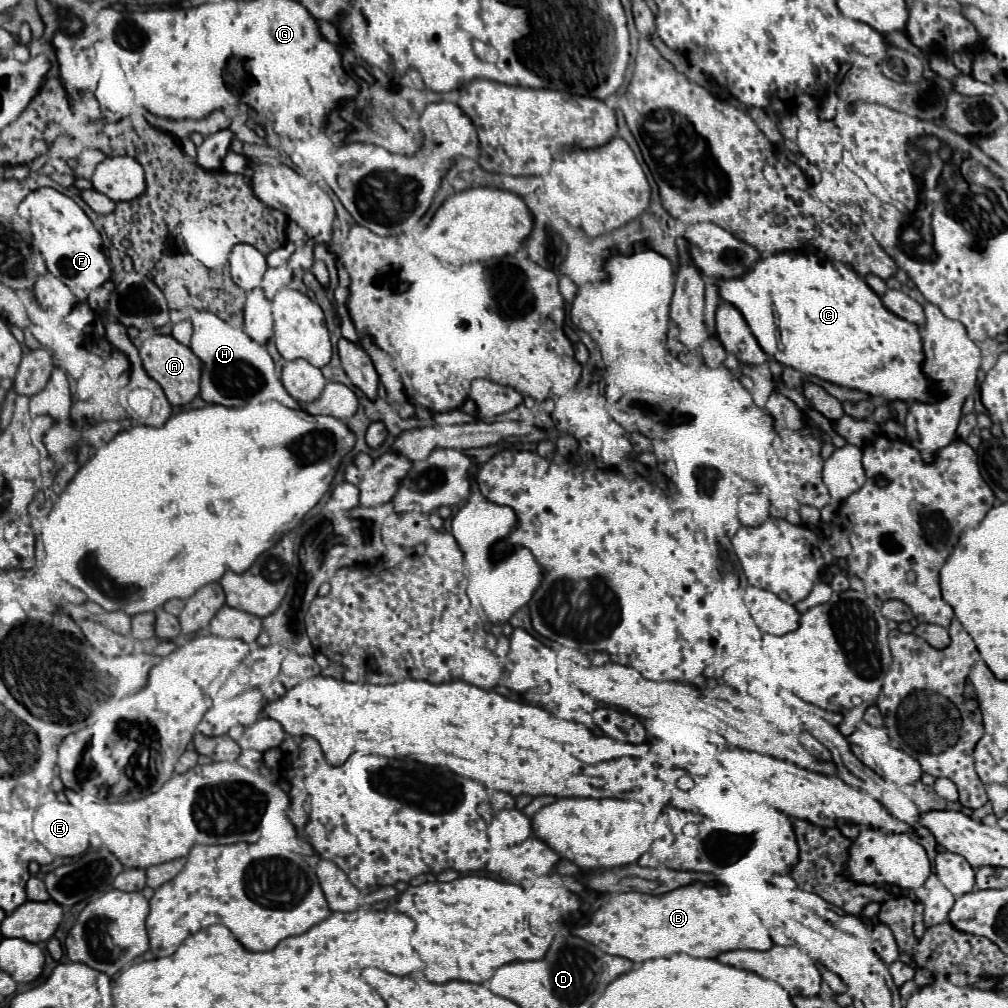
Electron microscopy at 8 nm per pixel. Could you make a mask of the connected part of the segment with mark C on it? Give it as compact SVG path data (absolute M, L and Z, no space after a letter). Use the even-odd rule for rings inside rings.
M778 252L778 254L772 254L768 258L762 258L758 260L752 270L748 270L744 276L738 276L738 278L720 278L716 280L716 286L718 286L718 294L724 302L732 304L734 308L738 308L746 320L746 324L750 326L750 332L754 334L756 342L760 344L760 348L772 356L778 364L782 366L790 366L794 370L800 370L800 372L806 372L810 376L816 376L820 380L826 380L826 382L832 382L832 384L838 384L838 386L846 386L846 388L856 388L856 390L862 390L870 396L884 396L886 400L918 400L918 402L930 402L932 400L932 392L928 390L930 382L928 378L922 374L920 370L920 364L924 360L924 354L922 354L922 344L920 344L920 336L918 336L918 330L914 324L898 318L896 314L892 314L890 310L884 308L882 300L876 296L876 292L872 292L868 288L868 284L848 266L840 264L840 262L834 262L834 268L832 268L832 262L830 260L824 260L816 254L792 254L792 252Z

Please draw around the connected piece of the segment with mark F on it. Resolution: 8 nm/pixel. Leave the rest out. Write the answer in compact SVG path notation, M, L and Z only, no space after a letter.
M40 188L24 198L18 214L30 222L32 244L42 252L48 272L70 290L90 292L112 280L112 270L102 250L102 236L72 198L60 194L54 188Z

